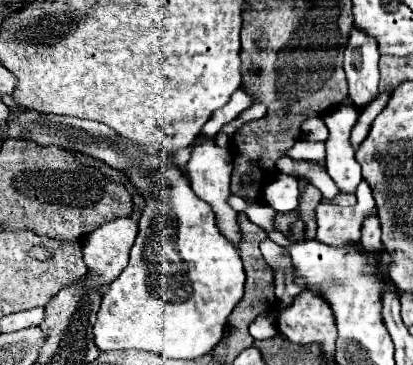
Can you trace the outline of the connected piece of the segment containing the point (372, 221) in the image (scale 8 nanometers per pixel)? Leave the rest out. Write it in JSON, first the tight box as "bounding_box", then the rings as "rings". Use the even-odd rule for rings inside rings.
{"bounding_box":[361,216,383,254],"rings":[[[375,216],[367,218],[367,222],[363,224],[361,244],[365,246],[367,252],[383,254],[383,244],[381,244],[381,234],[379,234],[379,218],[375,218]]]}

